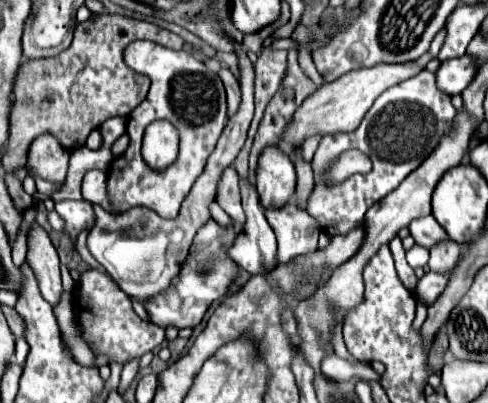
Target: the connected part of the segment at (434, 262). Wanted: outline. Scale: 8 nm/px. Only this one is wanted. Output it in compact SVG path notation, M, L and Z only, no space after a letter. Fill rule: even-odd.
M457 242L437 244L437 246L431 250L431 258L429 258L429 268L431 268L431 272L445 274L445 272L453 270L453 266L455 266L457 260L459 260L459 254L461 254L461 246L459 246Z

